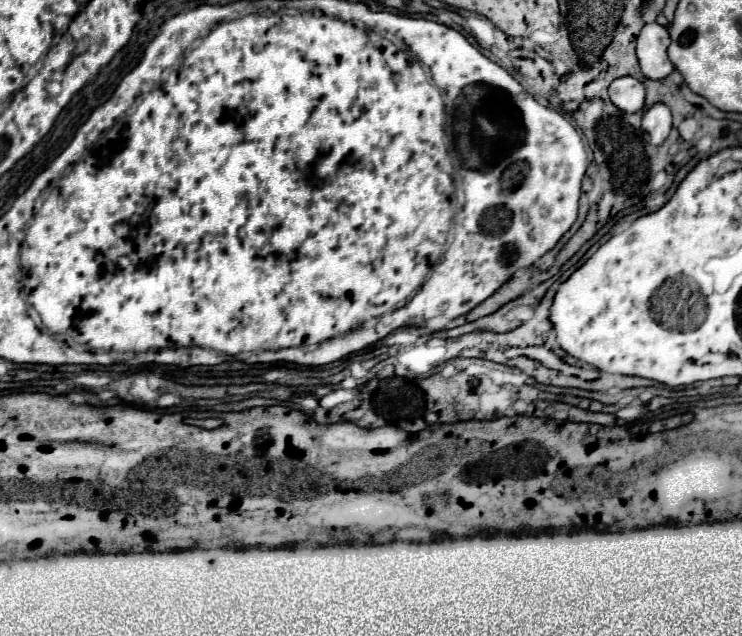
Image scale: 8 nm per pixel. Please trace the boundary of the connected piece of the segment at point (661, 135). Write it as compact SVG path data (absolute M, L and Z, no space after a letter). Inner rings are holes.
M656 103L644 111L642 117L642 131L648 135L652 145L662 145L672 129L672 113L666 105Z

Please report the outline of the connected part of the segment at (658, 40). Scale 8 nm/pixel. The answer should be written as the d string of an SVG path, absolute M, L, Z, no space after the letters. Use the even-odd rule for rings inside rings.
M648 23L638 35L636 55L640 61L640 69L648 79L664 79L674 71L666 49L670 45L668 29L658 23Z

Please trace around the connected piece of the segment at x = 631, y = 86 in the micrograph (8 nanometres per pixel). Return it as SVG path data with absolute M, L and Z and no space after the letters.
M620 77L612 81L608 93L612 103L624 113L638 113L644 109L646 91L644 85L634 77Z

